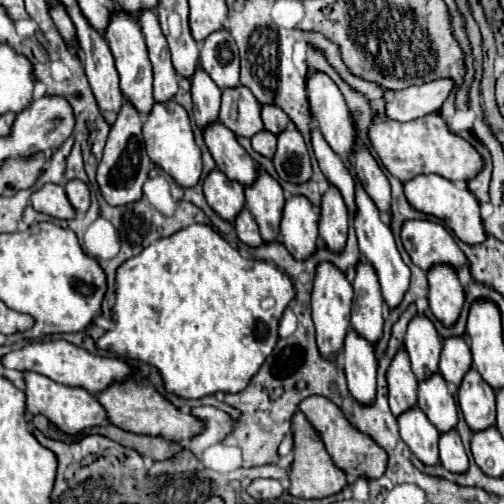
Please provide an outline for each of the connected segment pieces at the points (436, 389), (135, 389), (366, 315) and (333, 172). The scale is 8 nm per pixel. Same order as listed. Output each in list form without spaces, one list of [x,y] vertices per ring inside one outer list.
[[[441,374],[419,382],[419,402],[417,406],[425,412],[429,422],[441,432],[449,432],[457,426],[457,402],[451,396],[447,382]]]
[[[135,380],[113,382],[113,384],[109,384],[109,388],[95,394],[95,398],[105,408],[107,420],[125,432],[161,436],[171,442],[183,442],[183,440],[187,442],[191,436],[195,436],[203,430],[203,424],[197,418],[193,418],[191,414],[181,414],[151,384],[143,384],[143,382],[135,382]]]
[[[361,262],[357,266],[353,290],[355,290],[351,310],[353,330],[371,346],[377,346],[377,342],[383,336],[383,298],[377,274],[371,268],[371,264]]]
[[[315,122],[311,124],[311,146],[313,146],[313,152],[315,152],[321,172],[325,174],[329,184],[341,192],[345,206],[353,218],[357,212],[357,206],[355,206],[355,178],[351,172],[351,164],[345,162],[343,158],[339,158],[329,148],[329,144],[325,142],[325,138],[323,138],[321,130],[315,126]]]

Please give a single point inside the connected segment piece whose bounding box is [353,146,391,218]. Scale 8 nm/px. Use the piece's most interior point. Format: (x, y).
(372, 179)

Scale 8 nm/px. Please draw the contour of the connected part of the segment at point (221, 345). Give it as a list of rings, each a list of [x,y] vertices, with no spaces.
[[[193,224],[187,226],[179,232],[175,232],[169,238],[161,238],[157,242],[153,242],[151,246],[147,246],[141,254],[133,256],[131,260],[123,262],[117,268],[115,274],[115,282],[117,282],[117,298],[115,298],[115,306],[113,306],[113,316],[115,316],[115,326],[111,330],[107,330],[99,340],[95,340],[95,346],[99,350],[109,350],[121,358],[127,360],[137,360],[137,362],[145,362],[151,364],[153,368],[157,368],[161,372],[165,390],[169,394],[175,394],[179,398],[185,400],[193,400],[193,398],[203,398],[209,394],[217,394],[217,392],[225,392],[225,394],[233,394],[233,392],[241,392],[245,388],[245,384],[249,384],[249,380],[257,374],[257,370],[261,368],[261,364],[265,362],[265,358],[271,354],[271,350],[275,348],[279,336],[277,336],[277,326],[279,326],[279,318],[283,314],[283,310],[287,308],[287,304],[295,298],[295,290],[293,290],[293,282],[289,276],[285,276],[283,270],[279,270],[275,264],[271,262],[261,262],[261,260],[249,260],[243,258],[233,246],[229,246],[211,226],[203,226],[203,224]]]

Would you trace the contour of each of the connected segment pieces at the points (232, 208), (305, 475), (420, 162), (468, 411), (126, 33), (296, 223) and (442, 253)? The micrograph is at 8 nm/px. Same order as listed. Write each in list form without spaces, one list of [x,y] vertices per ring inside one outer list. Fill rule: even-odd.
[[[213,170],[205,178],[203,190],[209,206],[227,222],[235,222],[239,212],[245,208],[243,186],[229,180],[221,170]]]
[[[303,412],[293,414],[293,462],[291,462],[291,472],[289,472],[289,494],[295,498],[325,498],[331,494],[337,494],[341,488],[345,488],[345,472],[333,466],[325,446],[319,440],[319,434],[315,428],[309,424]]]
[[[377,110],[367,136],[383,166],[401,182],[407,182],[417,174],[439,174],[451,182],[467,182],[483,166],[479,152],[461,136],[451,134],[439,114],[421,116],[411,122],[395,122],[383,118],[381,110]]]
[[[471,368],[463,378],[457,400],[471,432],[481,432],[495,426],[495,392],[489,384],[485,384],[475,368]]]
[[[119,10],[111,18],[109,28],[105,30],[105,40],[109,42],[109,48],[111,48],[113,58],[115,58],[115,68],[119,72],[119,80],[121,80],[119,86],[121,86],[123,98],[129,100],[129,104],[133,104],[133,108],[137,108],[139,114],[149,116],[149,112],[155,104],[155,100],[153,100],[153,72],[151,72],[145,36],[141,32],[141,26],[137,24],[135,18],[131,18],[123,10]]]
[[[291,196],[285,202],[281,220],[281,242],[295,260],[307,260],[317,250],[319,212],[305,196]]]
[[[409,220],[401,230],[401,240],[413,264],[421,270],[431,270],[437,264],[449,264],[455,272],[467,268],[469,260],[451,238],[451,234],[431,220]]]

